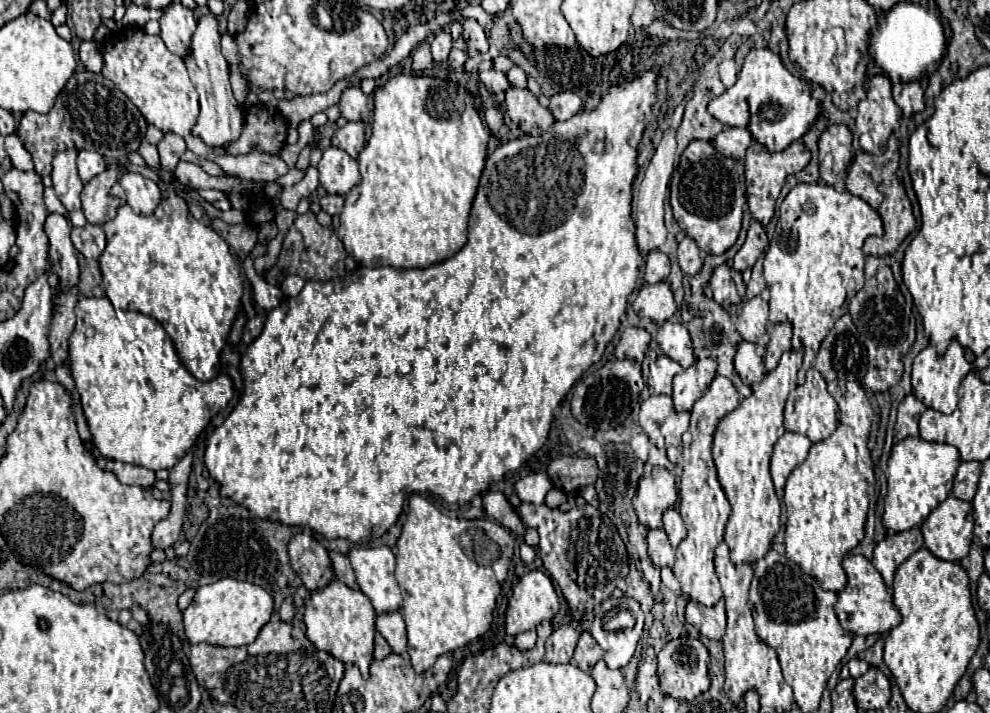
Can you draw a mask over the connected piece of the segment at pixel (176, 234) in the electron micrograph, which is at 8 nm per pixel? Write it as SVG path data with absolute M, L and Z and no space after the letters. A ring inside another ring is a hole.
M171 192L151 216L135 214L127 204L121 204L117 216L103 224L107 248L99 258L103 274L103 290L113 308L135 310L155 318L173 338L175 350L185 368L197 380L213 380L221 372L219 354L227 344L227 336L241 308L243 280L240 264L231 256L227 242L207 224L195 220L181 196Z

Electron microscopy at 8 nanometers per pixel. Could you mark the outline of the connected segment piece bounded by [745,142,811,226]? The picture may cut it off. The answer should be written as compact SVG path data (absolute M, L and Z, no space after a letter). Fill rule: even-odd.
M793 142L783 152L769 152L769 150L755 152L749 148L747 158L745 158L745 184L747 184L747 206L753 220L761 222L763 226L769 224L769 220L773 218L775 202L779 198L781 188L785 186L787 176L803 170L809 164L809 158L811 154L803 142Z

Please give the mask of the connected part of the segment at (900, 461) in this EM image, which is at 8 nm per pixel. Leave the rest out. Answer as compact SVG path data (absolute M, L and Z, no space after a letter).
M907 436L905 440L897 442L891 448L889 454L889 468L887 468L887 482L889 492L885 498L885 514L883 514L883 526L891 532L903 532L905 528L919 526L925 516L945 496L951 494L953 488L953 476L961 464L959 450L945 442L927 442L923 438Z

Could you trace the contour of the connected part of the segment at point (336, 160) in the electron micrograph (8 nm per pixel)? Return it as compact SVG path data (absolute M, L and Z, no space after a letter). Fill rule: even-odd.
M327 148L323 158L317 164L319 168L319 182L329 194L345 196L353 186L361 182L359 164L341 148Z

